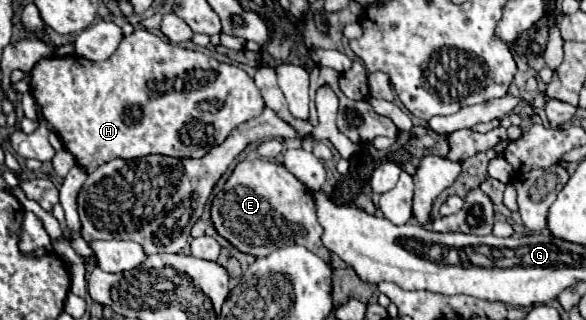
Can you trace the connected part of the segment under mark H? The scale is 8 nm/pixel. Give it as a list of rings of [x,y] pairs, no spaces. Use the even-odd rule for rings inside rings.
[[[144,27],[124,37],[110,59],[102,63],[80,59],[78,55],[42,59],[32,69],[32,87],[64,87],[64,113],[42,113],[42,117],[48,121],[48,127],[58,133],[76,163],[88,173],[118,157],[134,159],[158,153],[178,159],[200,159],[214,145],[220,145],[232,129],[258,117],[264,109],[264,99],[244,69],[218,63],[206,53],[166,43]],[[68,87],[74,87],[72,95],[68,95]]]

